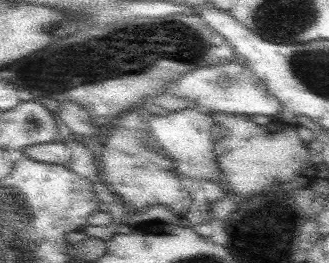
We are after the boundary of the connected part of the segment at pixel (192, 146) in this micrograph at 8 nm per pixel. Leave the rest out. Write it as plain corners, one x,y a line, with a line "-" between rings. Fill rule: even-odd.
199,108
183,109
172,112
153,109
155,115
149,118
152,135
168,153
168,156
176,163
177,174
185,175
191,179
200,181
201,184
213,183
219,185
221,171
216,158
216,134
211,127
216,123
211,114
203,112

